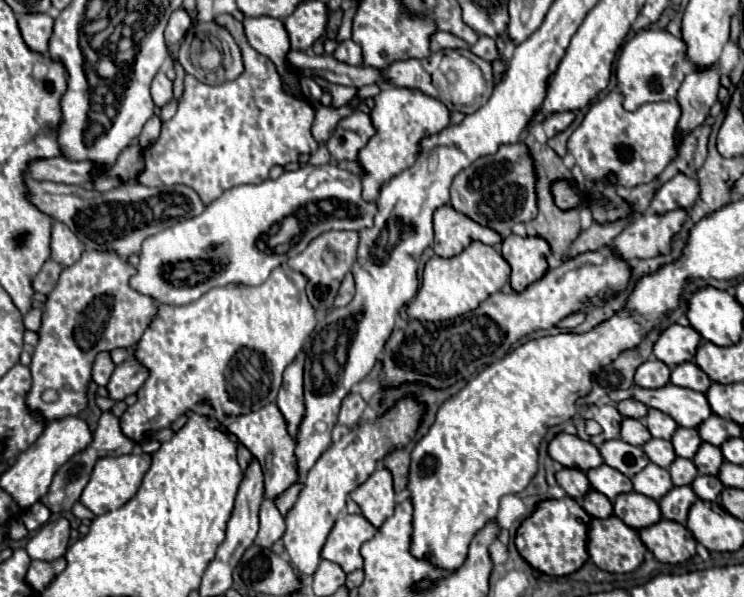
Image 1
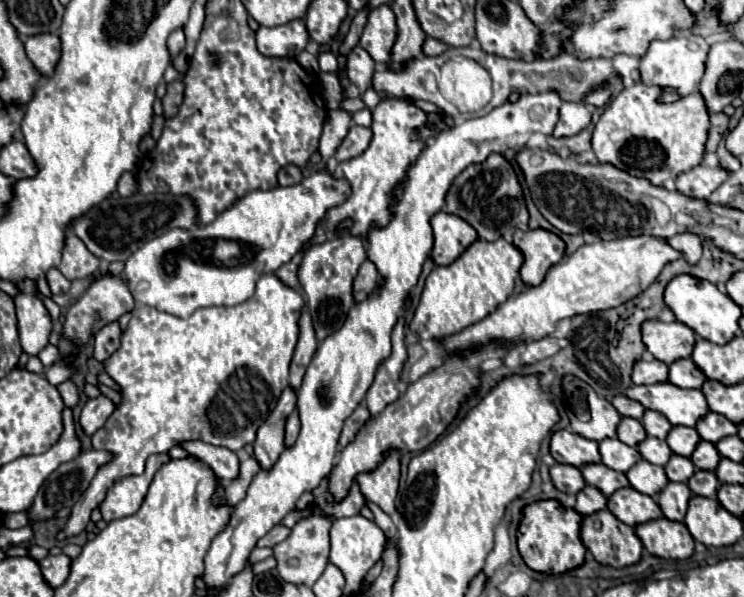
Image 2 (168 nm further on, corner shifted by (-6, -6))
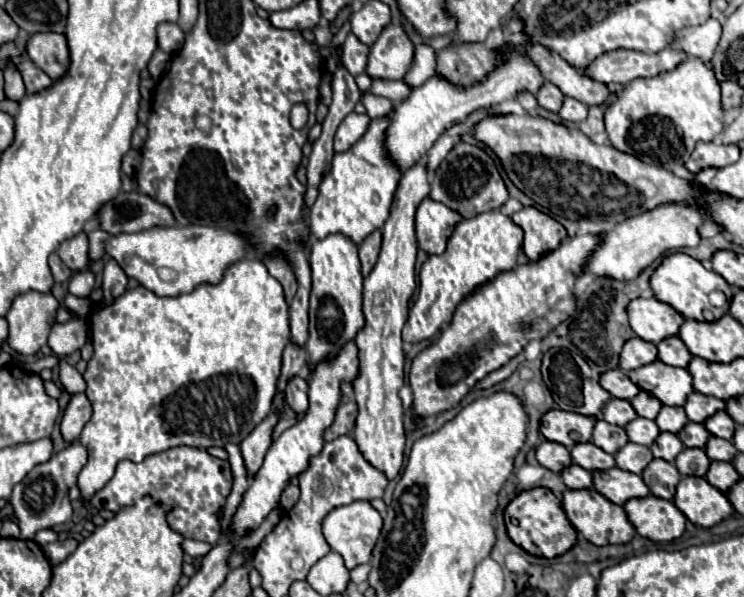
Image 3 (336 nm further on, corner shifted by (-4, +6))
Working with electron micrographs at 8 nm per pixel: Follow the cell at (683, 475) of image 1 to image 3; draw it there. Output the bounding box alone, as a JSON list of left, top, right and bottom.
[650,432,684,462]

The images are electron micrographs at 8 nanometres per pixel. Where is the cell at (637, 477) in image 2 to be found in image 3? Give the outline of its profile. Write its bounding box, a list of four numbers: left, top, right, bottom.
[614,442,654,474]

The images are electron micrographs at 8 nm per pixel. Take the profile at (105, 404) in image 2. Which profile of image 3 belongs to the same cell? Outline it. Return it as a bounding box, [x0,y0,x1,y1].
[60,394,92,442]

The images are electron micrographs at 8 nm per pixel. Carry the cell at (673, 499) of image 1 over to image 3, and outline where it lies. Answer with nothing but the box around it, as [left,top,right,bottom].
[642,460,680,500]

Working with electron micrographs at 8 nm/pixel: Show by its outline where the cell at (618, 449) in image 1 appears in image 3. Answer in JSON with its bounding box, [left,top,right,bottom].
[592,418,628,454]

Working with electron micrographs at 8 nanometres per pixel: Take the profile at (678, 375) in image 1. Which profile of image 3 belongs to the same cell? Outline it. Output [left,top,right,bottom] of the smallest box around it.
[658,336,692,368]

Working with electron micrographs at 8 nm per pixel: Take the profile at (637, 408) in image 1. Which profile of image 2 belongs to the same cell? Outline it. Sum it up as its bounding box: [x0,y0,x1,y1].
[612,396,644,420]

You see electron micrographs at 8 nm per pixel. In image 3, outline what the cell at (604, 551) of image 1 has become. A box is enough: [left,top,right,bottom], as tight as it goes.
[562,488,634,546]

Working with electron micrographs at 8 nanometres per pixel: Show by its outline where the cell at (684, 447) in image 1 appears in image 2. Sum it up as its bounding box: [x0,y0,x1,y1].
[666,426,700,458]

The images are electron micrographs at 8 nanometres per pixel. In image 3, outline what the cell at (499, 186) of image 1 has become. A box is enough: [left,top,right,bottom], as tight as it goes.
[430,144,508,218]

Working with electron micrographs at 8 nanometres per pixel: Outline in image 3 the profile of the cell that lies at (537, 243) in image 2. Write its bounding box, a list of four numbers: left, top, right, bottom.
[512,206,566,262]

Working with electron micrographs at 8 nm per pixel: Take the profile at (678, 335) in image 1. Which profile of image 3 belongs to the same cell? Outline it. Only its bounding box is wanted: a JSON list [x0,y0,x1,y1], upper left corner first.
[626,298,684,344]

